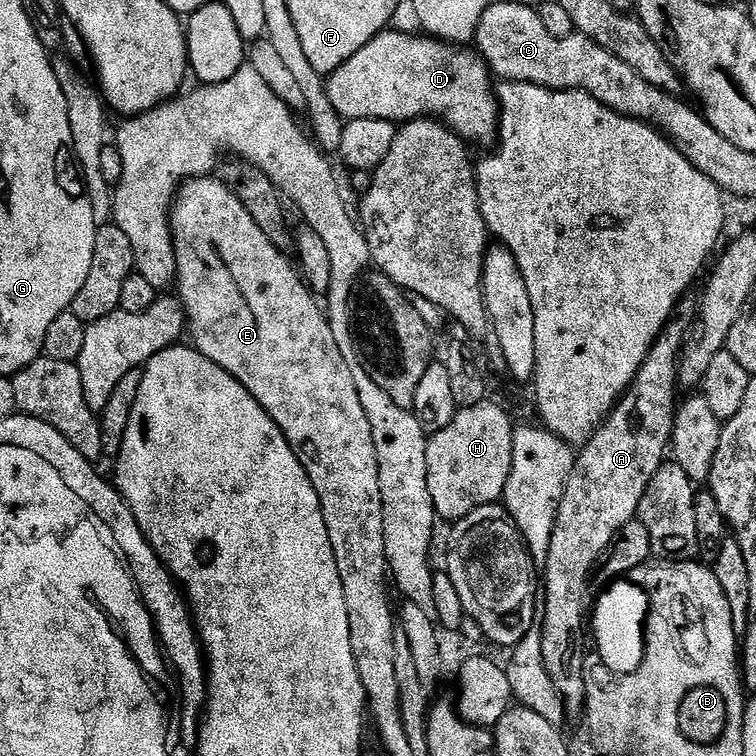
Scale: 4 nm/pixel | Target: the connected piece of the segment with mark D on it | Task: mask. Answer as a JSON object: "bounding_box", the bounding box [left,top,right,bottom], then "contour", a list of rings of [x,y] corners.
{"bounding_box":[326,30,498,140],"contour":[[[385,30],[377,34],[362,50],[358,50],[342,66],[327,77],[326,85],[330,106],[345,121],[374,118],[407,122],[421,118],[435,118],[448,125],[461,140],[484,140],[498,132],[498,96],[488,65],[475,52],[464,46],[449,44],[427,34],[413,34]]]}

